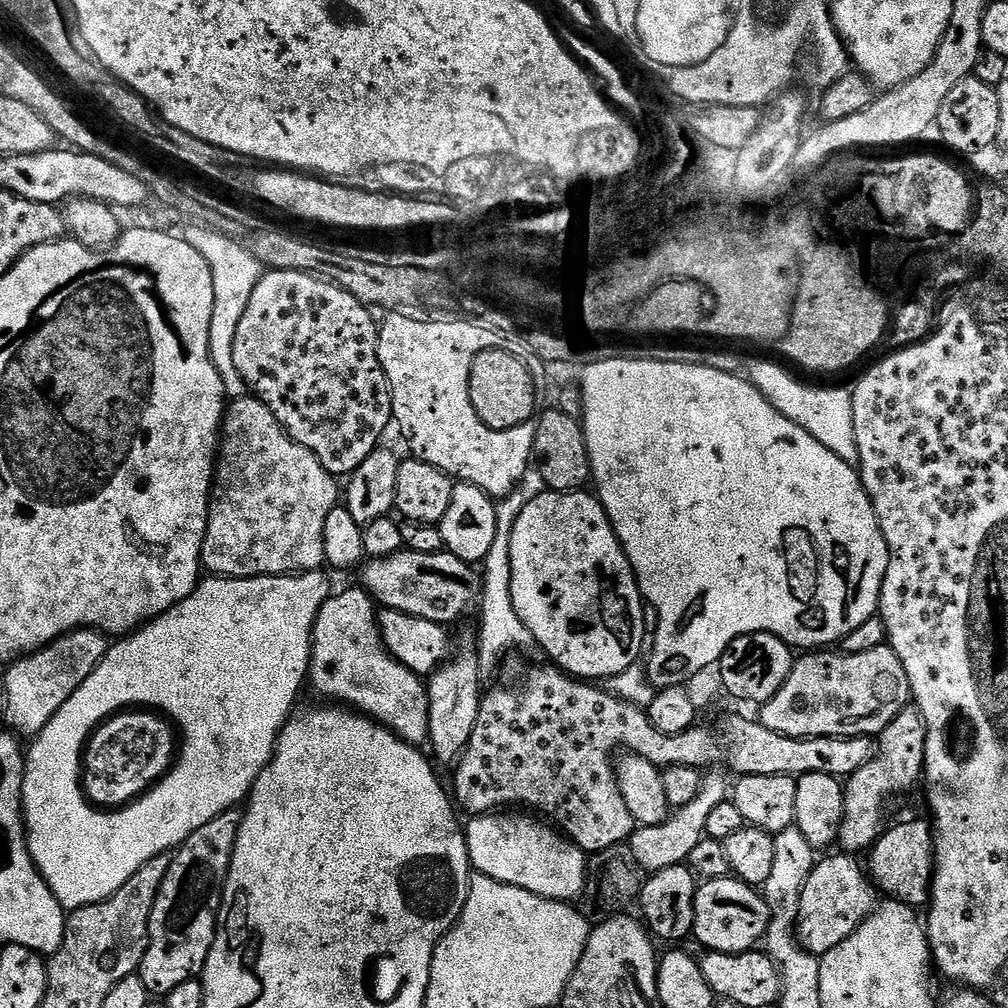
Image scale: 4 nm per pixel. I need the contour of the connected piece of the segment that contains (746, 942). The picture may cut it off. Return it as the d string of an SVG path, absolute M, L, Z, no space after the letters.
M725 878L705 880L696 889L692 936L701 944L701 949L722 954L753 951L765 939L770 920L766 900L751 884Z

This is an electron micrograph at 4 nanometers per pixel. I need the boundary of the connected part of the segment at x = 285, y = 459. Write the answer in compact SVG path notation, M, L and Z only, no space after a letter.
M249 394L243 396L241 400L233 400L227 405L222 425L222 435L218 445L218 459L214 469L214 479L212 481L212 494L208 501L208 525L204 535L204 545L200 551L200 562L205 573L214 576L227 576L233 580L245 580L251 576L291 576L293 574L303 574L314 572L325 567L324 543L322 542L322 530L326 530L326 517L330 515L330 510L338 507L339 498L342 496L342 488L338 485L337 477L325 470L322 462L306 446L295 444L288 437L288 432L280 423L278 418L274 418L271 410L257 400L255 396Z

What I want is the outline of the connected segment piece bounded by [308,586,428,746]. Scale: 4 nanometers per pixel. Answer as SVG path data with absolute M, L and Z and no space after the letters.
M363 587L348 588L337 596L331 596L325 599L312 626L312 659L308 662L310 688L312 684L318 695L328 699L325 701L347 706L384 725L407 744L423 745L428 739L428 689L425 681L389 654L380 636L377 605Z

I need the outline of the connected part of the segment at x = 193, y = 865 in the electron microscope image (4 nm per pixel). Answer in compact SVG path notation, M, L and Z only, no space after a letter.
M233 810L218 814L202 830L194 830L190 838L181 844L170 862L170 870L166 870L166 878L162 882L162 890L158 890L158 898L154 902L154 910L150 914L150 930L148 931L148 949L144 961L140 964L138 975L148 987L153 997L167 997L174 986L187 980L195 980L203 973L204 963L212 949L216 937L216 925L220 915L220 897L224 894L224 883L228 877L228 867L232 861L232 851L240 829L239 811Z

